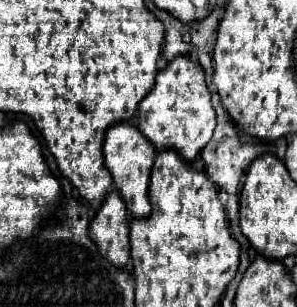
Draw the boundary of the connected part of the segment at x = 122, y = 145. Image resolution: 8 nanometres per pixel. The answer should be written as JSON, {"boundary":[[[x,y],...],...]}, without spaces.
{"boundary":[[[119,123],[107,129],[105,133],[105,143],[103,143],[103,157],[109,173],[113,175],[113,185],[117,193],[121,193],[127,211],[133,217],[147,217],[149,215],[149,197],[147,197],[147,187],[149,187],[149,175],[155,159],[155,147],[139,133],[139,129],[131,123]]]}

